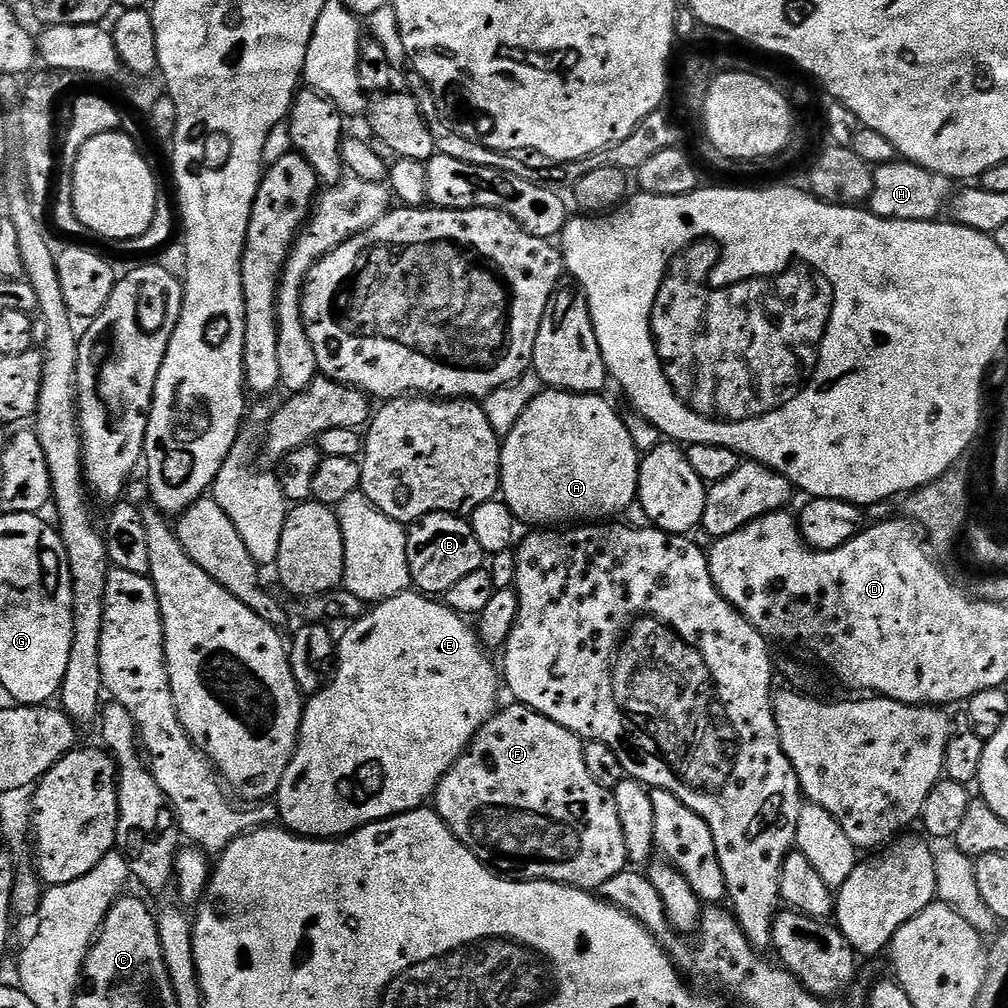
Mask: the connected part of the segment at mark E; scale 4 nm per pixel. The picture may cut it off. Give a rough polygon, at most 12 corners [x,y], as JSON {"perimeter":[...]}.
{"perimeter":[[409,590],[338,640],[278,820],[423,808],[497,711],[477,629]]}

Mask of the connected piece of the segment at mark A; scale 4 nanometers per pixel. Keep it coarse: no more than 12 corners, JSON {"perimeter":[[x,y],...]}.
{"perimeter":[[541,390],[500,445],[521,525],[619,517],[642,453],[600,394]]}

